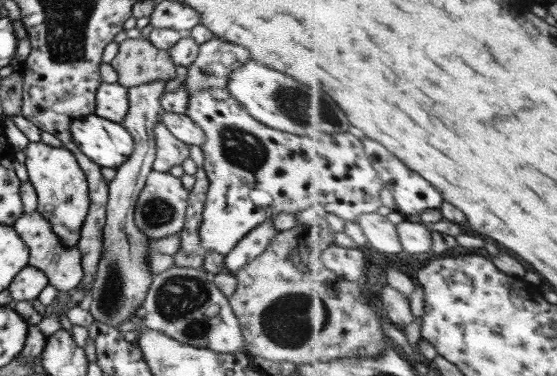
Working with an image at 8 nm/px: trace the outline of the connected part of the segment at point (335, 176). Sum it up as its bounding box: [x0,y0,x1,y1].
[186,88,386,256]

